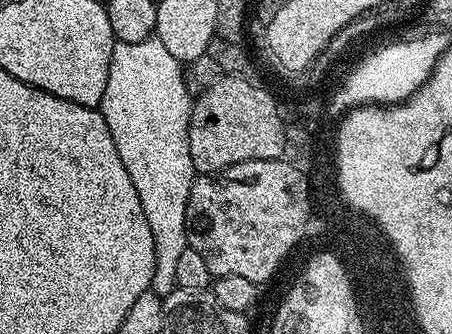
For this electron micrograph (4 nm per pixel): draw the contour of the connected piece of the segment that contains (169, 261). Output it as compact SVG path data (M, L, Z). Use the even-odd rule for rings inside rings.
M155 38L142 42L117 43L110 58L106 94L102 94L98 111L110 130L110 138L114 138L114 146L118 146L118 158L122 158L126 174L130 174L134 190L138 190L138 202L142 202L146 222L150 222L150 234L154 234L154 278L151 291L158 293L161 298L169 296L177 288L176 274L182 250L189 248L186 202L190 198L190 186L198 175L190 158L188 127L192 118L192 105L190 98L186 98L186 82L181 61L176 60L174 54L170 54L170 50L166 50L166 46L162 46L162 42Z

